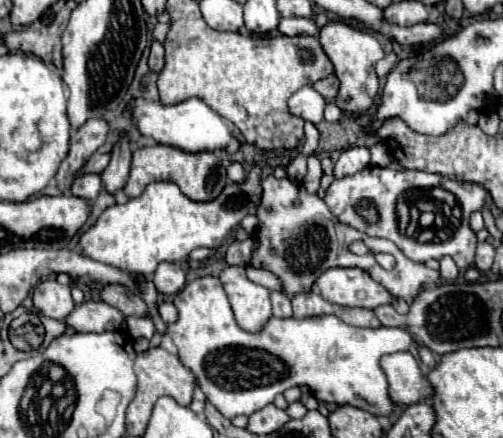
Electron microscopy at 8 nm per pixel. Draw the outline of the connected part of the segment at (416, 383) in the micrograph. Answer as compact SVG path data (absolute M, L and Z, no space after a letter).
M395 353L385 355L381 359L383 373L389 381L391 401L397 405L411 405L419 399L429 399L433 395L433 387L429 385L425 371L417 365L411 353Z

